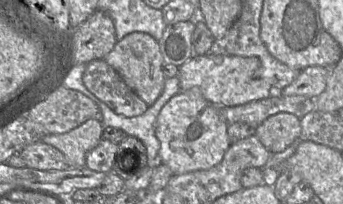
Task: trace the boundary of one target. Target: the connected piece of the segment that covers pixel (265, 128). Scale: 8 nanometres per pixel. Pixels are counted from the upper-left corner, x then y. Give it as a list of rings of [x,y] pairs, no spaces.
[[[291,113],[274,114],[256,128],[255,136],[271,154],[281,153],[301,137],[300,119]]]

